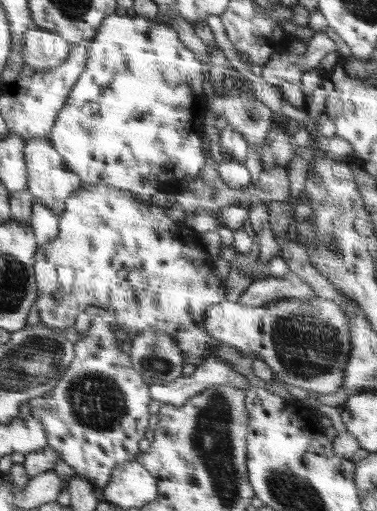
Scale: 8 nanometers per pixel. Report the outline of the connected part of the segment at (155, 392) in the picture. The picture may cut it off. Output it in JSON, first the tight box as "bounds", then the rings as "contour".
{"bounds":[148,356,249,408],"contour":[[[210,356],[190,376],[182,374],[171,382],[152,384],[148,391],[151,399],[181,408],[192,396],[197,396],[212,386],[231,384],[246,391],[249,386],[243,378],[231,364],[217,356]]]}

